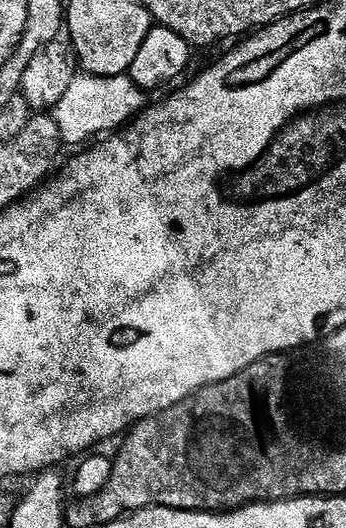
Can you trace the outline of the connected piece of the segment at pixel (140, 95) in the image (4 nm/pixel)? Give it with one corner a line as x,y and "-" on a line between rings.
79,73
53,110
62,142
66,146
79,147
122,128
148,106
147,97
146,90
138,88
128,74
95,76

